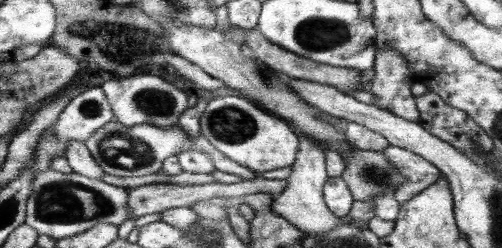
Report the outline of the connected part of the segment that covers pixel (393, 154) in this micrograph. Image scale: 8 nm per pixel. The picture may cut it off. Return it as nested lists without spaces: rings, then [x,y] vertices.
[[[393,145],[383,149],[383,153],[397,167],[397,171],[405,177],[405,182],[399,185],[399,189],[393,194],[399,204],[409,202],[409,199],[415,198],[417,194],[443,177],[439,168],[419,154]]]

